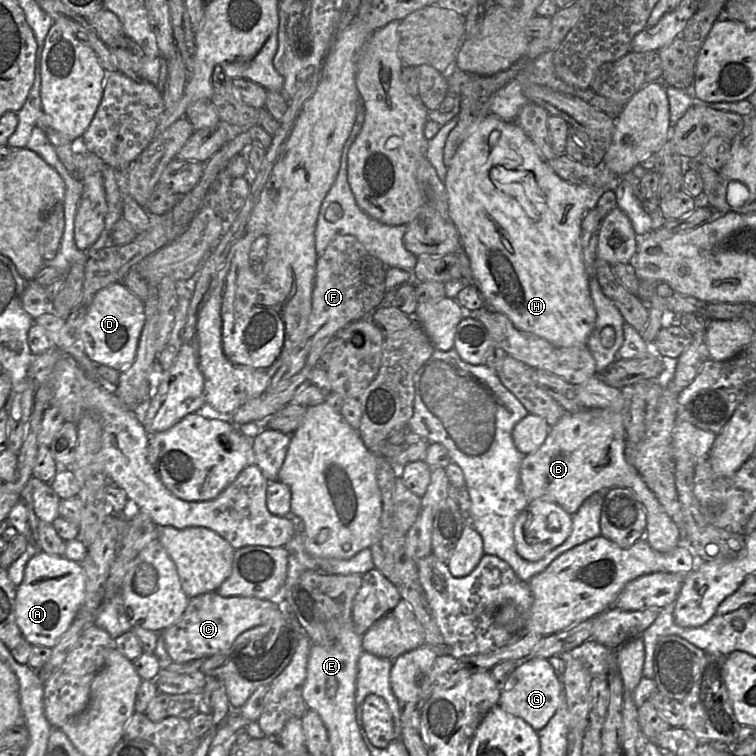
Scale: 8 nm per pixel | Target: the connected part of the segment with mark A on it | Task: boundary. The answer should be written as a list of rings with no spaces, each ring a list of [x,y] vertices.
[[[44,551],[34,555],[26,564],[15,599],[16,623],[23,638],[33,646],[53,648],[78,614],[85,594],[85,571],[80,563]]]

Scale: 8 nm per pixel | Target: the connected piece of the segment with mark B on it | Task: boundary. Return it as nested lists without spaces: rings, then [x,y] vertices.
[[[590,408],[575,414],[564,413],[557,424],[550,428],[540,448],[523,457],[519,482],[529,502],[552,502],[570,515],[574,515],[582,503],[596,492],[604,492],[614,487],[629,488],[646,510],[644,538],[654,550],[661,553],[670,552],[678,546],[681,539],[681,528],[666,514],[655,495],[629,463],[621,412]]]

